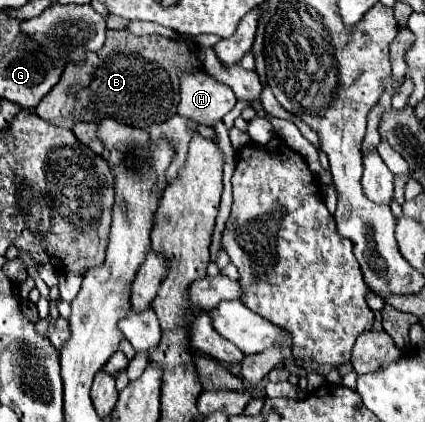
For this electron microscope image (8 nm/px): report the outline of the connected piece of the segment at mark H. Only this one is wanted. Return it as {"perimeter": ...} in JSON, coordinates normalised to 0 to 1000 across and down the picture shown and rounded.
{"perimeter":[[[478,171],[435,175],[426,190],[426,242],[416,270],[468,299],[506,299],[553,251],[553,242],[558,232],[539,204]]]}

